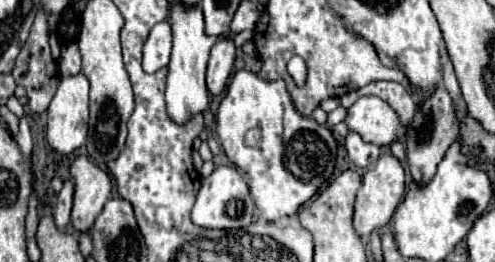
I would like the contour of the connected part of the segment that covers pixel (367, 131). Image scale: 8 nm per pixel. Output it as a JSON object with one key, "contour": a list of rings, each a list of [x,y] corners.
{"contour":[[[375,95],[361,97],[353,107],[349,107],[347,127],[361,135],[363,141],[385,147],[397,139],[399,117],[397,113]]]}

